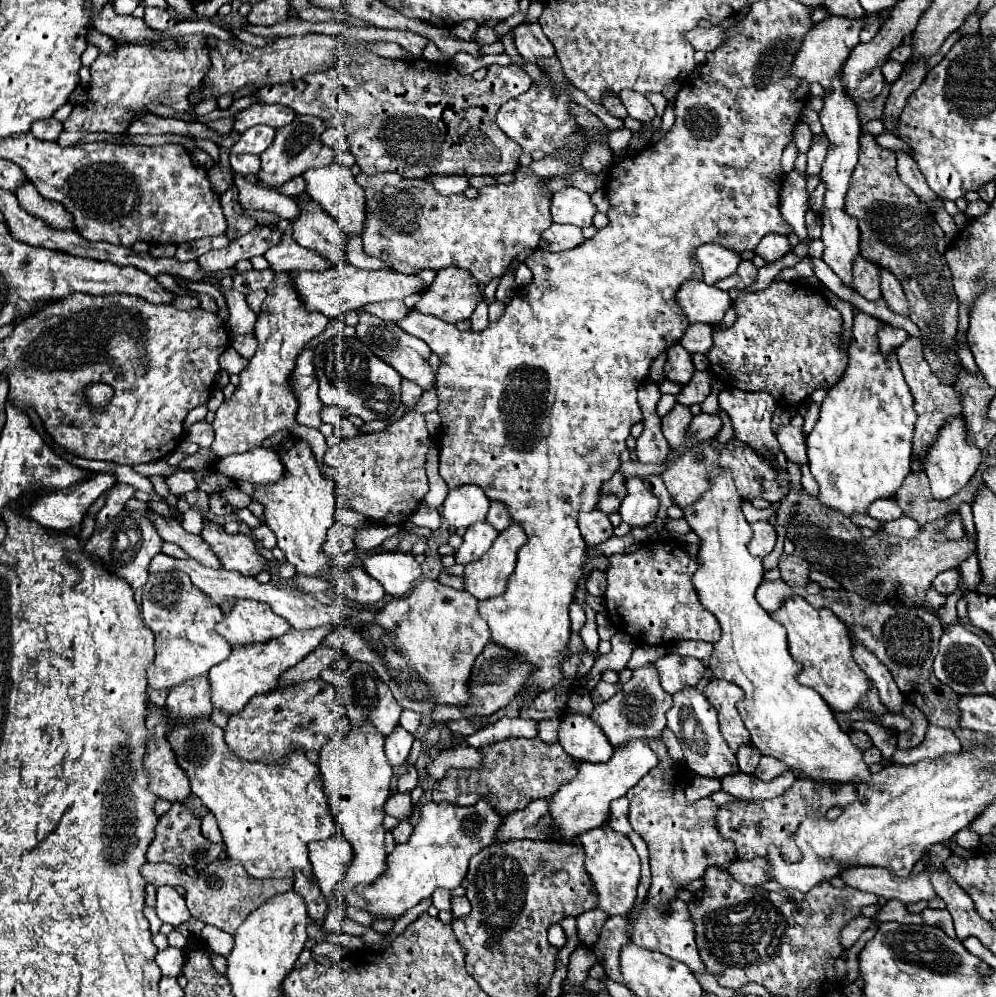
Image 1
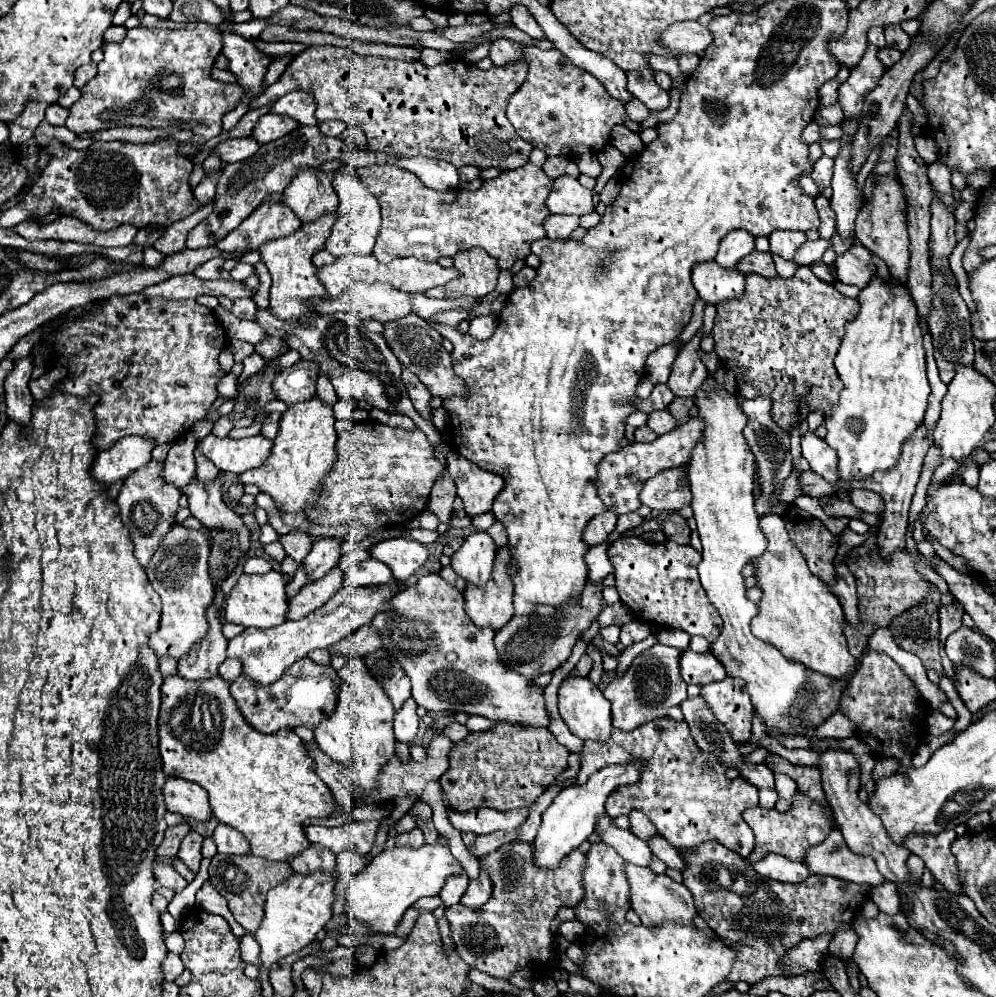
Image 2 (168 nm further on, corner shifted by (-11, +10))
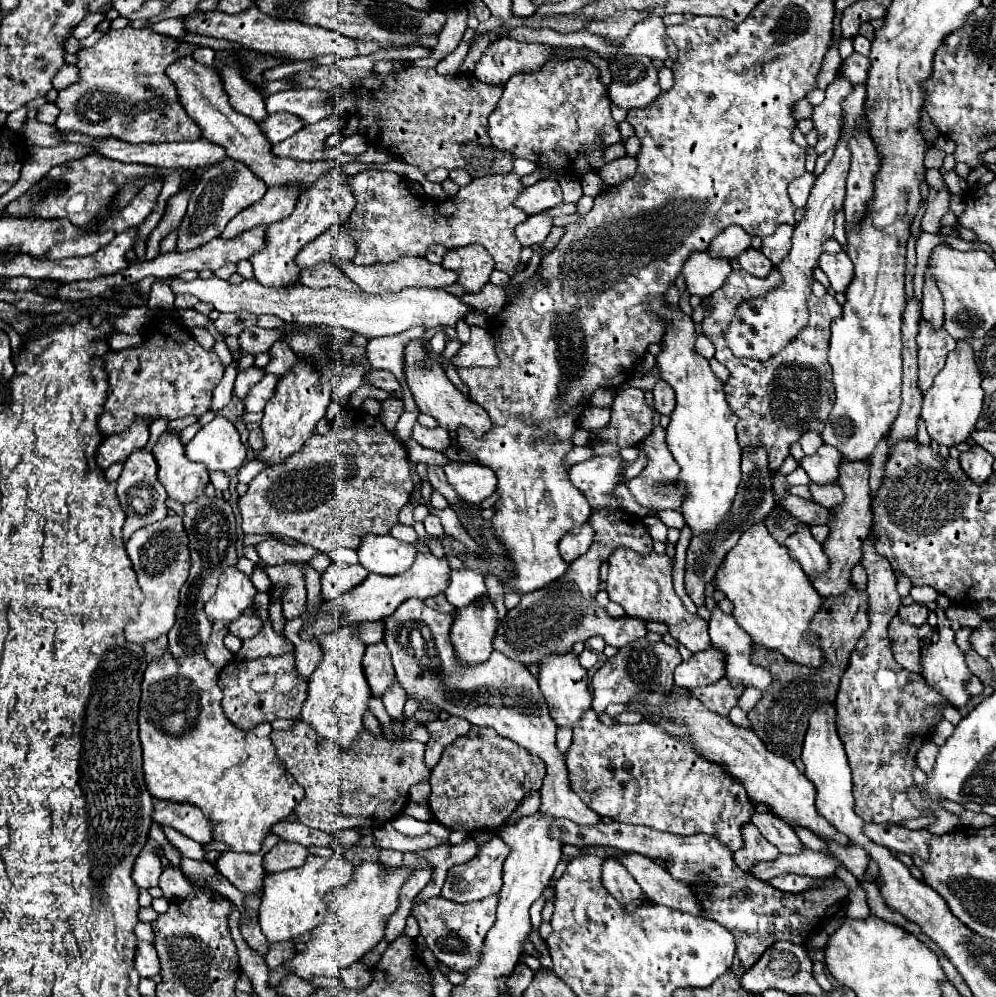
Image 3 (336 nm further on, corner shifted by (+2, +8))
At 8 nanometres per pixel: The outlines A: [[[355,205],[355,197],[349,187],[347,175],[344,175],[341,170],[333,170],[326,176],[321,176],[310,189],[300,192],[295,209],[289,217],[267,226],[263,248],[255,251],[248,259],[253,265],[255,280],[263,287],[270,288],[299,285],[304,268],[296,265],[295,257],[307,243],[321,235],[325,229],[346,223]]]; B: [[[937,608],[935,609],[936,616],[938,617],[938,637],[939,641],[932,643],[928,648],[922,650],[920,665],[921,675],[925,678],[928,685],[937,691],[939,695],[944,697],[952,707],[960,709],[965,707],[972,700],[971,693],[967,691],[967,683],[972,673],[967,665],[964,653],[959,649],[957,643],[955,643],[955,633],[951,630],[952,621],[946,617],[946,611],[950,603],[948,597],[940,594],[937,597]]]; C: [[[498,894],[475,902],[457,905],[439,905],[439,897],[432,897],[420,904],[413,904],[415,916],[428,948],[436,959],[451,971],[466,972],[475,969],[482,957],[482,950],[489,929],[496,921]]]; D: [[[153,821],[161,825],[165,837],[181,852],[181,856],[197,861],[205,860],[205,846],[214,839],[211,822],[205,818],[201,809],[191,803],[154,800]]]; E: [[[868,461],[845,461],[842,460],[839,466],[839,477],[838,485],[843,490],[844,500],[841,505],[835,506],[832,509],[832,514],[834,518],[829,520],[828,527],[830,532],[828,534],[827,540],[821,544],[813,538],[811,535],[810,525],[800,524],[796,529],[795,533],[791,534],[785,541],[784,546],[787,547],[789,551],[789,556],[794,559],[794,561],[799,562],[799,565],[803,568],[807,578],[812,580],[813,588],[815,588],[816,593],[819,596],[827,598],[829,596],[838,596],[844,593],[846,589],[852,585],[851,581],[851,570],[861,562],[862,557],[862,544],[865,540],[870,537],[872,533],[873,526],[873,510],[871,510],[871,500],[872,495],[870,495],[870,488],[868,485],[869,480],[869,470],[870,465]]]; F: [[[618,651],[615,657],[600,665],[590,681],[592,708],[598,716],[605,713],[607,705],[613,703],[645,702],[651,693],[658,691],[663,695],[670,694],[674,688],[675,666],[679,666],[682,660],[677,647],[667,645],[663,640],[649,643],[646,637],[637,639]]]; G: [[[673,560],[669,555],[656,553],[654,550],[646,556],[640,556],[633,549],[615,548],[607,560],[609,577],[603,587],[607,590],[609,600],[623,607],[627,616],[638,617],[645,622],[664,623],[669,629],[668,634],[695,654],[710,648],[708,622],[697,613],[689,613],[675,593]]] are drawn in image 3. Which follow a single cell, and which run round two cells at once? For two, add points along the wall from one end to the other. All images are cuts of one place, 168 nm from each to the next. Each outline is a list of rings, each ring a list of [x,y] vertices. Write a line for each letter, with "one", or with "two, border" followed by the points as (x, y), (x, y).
A: one
B: one
C: one
D: two, border (161, 825), (168, 824), (180, 830), (204, 847)
E: two, border (822, 544), (821, 546), (827, 556), (829, 565), (825, 572), (818, 573), (810, 578)
F: one
G: one

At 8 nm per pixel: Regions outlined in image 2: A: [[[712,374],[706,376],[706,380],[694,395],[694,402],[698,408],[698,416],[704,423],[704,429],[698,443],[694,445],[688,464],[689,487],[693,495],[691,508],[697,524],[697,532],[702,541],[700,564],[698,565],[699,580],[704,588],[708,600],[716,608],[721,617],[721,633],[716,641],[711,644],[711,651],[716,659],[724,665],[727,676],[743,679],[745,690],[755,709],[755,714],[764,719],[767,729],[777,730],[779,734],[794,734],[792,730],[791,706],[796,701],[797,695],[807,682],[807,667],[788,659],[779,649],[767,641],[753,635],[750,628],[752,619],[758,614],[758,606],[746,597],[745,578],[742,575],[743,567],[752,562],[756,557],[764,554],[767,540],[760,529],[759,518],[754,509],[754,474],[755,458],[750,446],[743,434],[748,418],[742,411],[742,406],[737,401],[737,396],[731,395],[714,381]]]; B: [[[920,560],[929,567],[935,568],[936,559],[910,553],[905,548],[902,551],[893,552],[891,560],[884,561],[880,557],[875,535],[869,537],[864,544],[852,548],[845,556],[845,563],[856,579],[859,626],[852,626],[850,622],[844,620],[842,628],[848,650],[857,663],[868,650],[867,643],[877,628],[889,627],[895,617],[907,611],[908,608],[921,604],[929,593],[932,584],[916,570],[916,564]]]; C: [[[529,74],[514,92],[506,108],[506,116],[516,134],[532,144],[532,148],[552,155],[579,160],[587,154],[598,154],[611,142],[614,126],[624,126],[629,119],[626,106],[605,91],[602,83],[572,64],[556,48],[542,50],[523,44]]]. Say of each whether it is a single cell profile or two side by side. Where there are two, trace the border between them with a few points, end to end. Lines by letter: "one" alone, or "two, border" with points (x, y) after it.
A: one
B: one
C: one

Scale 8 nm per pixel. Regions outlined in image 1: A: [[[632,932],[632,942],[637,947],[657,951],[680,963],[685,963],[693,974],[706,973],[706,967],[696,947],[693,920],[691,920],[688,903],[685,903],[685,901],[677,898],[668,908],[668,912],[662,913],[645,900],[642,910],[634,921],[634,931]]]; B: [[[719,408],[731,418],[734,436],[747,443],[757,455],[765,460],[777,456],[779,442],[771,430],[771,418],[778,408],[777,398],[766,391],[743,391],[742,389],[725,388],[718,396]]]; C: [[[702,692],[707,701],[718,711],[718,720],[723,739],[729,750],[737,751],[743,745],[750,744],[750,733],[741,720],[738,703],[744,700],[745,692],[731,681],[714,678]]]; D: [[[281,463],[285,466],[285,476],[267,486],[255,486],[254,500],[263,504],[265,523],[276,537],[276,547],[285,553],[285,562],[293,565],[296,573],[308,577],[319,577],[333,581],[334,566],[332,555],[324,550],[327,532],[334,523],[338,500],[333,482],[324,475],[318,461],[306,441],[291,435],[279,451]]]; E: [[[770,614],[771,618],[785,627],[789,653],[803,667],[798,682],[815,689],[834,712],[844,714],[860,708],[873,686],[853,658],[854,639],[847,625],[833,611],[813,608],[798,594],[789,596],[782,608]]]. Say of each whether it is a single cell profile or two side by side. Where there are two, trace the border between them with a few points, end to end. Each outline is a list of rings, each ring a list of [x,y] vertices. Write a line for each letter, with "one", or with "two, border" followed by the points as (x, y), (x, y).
A: one
B: one
C: one
D: one
E: one

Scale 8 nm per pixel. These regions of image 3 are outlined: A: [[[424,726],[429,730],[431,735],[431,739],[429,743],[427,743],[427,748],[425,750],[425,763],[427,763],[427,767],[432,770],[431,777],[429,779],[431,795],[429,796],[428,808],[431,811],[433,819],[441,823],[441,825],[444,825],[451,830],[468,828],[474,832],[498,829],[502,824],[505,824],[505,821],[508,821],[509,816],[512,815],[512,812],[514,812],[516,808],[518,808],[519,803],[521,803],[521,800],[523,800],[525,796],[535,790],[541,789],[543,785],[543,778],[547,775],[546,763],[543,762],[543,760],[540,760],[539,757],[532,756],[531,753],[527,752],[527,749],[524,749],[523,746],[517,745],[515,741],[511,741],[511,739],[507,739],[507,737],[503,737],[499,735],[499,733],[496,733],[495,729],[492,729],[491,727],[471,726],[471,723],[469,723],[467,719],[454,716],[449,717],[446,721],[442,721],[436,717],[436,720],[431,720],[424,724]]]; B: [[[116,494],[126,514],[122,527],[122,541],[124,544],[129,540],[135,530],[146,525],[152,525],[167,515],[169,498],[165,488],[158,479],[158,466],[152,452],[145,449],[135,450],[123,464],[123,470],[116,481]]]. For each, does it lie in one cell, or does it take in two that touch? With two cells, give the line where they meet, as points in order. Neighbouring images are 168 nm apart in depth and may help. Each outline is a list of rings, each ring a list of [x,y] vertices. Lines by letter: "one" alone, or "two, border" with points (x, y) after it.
A: two, border (471, 726), (465, 733), (457, 736), (441, 751), (432, 769)
B: one

